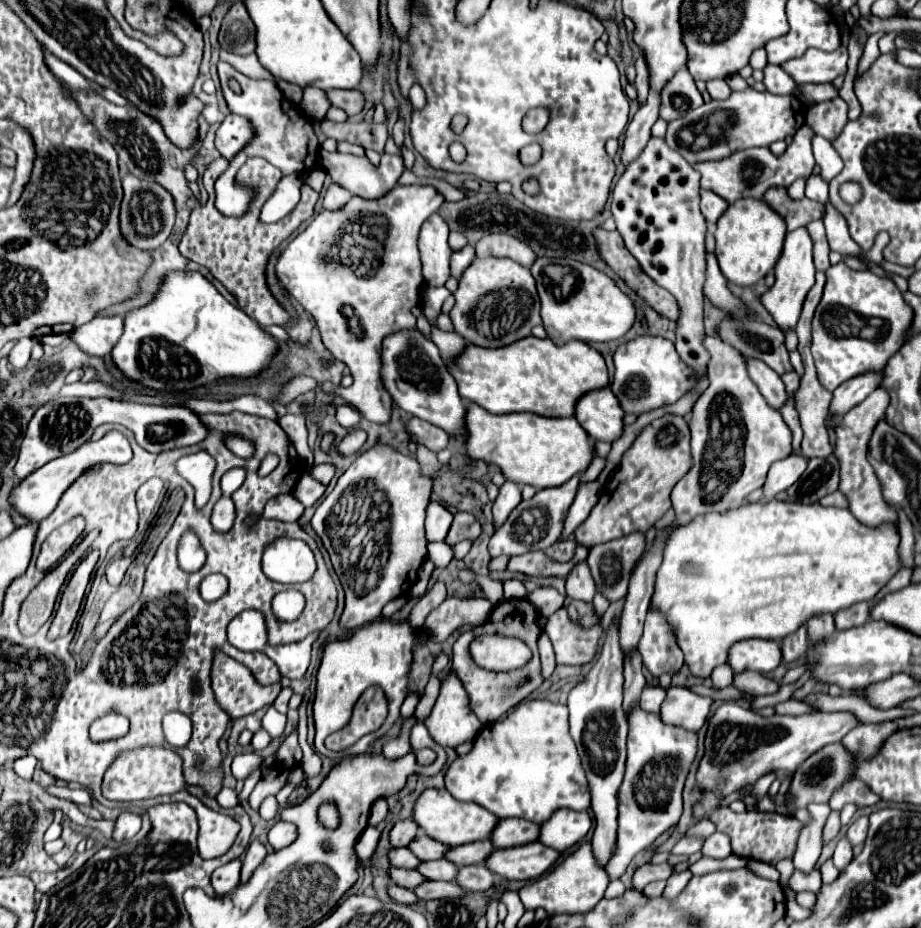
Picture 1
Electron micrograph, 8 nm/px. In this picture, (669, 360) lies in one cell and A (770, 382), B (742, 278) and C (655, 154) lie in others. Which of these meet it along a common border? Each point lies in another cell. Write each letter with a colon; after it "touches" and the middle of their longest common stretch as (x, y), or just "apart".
A: apart
B: apart
C: touches (682, 359)

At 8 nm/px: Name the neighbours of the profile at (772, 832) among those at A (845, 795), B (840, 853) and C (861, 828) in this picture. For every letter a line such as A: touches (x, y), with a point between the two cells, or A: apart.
A: apart
B: apart
C: apart

